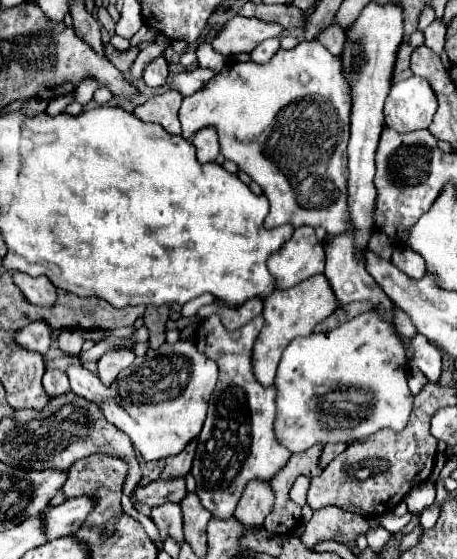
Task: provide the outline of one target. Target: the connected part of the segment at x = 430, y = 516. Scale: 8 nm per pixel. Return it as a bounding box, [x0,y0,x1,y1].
[421,504,441,528]

